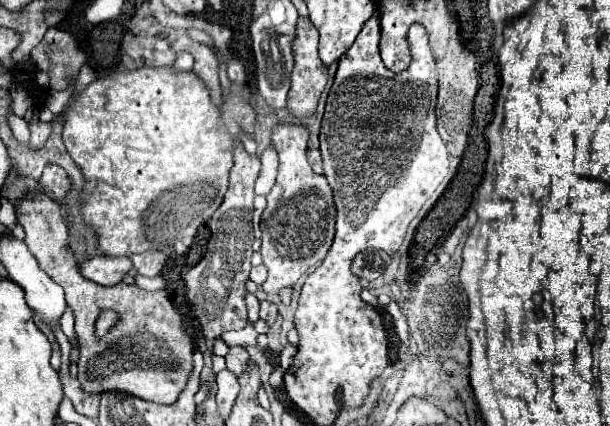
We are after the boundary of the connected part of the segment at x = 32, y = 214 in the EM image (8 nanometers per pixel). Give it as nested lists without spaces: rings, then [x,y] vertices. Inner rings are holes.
[[[33,194],[17,206],[17,222],[25,228],[25,244],[37,258],[45,274],[63,286],[67,306],[75,314],[75,334],[81,356],[77,362],[77,378],[85,394],[99,396],[105,390],[123,390],[137,398],[157,404],[173,404],[185,390],[193,370],[193,338],[185,332],[183,320],[173,308],[165,290],[145,292],[137,286],[119,282],[117,286],[99,286],[79,274],[79,264],[69,250],[69,230],[61,206],[51,198],[35,198]],[[103,308],[115,310],[121,320],[101,340],[95,338],[95,320]]]

